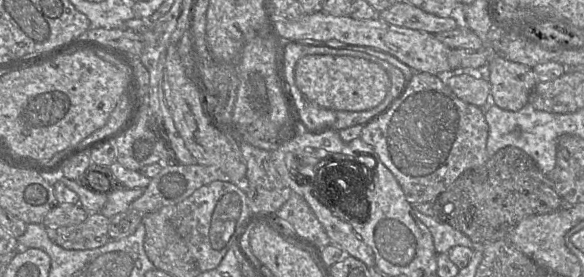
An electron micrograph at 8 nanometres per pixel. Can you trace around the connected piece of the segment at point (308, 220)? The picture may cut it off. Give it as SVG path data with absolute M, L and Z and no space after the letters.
M292 192L290 198L282 205L282 207L275 214L277 216L274 219L279 223L280 227L293 233L297 238L309 242L320 250L322 250L322 248L326 247L327 245L331 244L329 236L327 235L322 224L317 219L308 203L303 197L296 194L295 192Z

